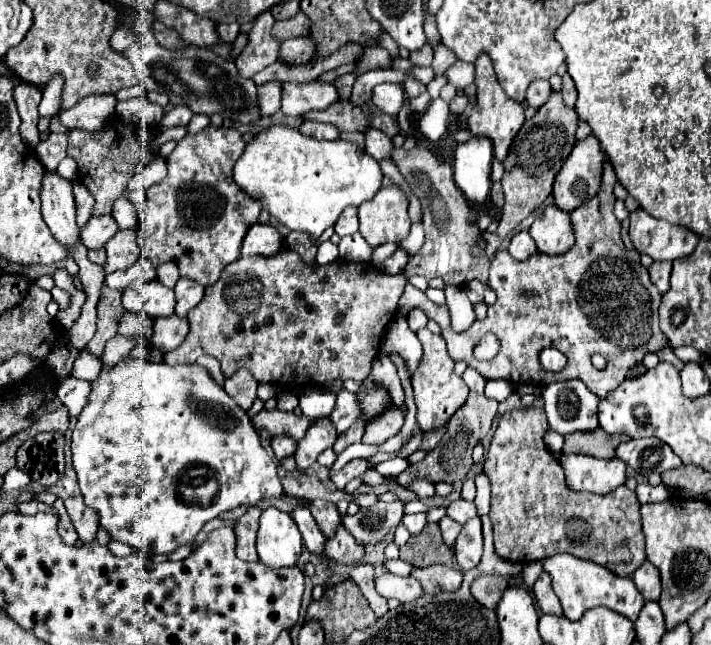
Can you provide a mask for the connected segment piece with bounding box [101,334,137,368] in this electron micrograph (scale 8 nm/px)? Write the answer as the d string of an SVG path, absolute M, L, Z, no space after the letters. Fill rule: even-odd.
M117 334L113 340L107 342L105 346L105 352L101 356L101 362L103 362L103 368L113 368L117 366L133 348L135 348L137 340L131 340L131 338L125 338L121 334Z

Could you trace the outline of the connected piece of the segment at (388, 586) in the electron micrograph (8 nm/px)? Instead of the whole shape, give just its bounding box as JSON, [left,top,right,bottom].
[375,572,423,604]

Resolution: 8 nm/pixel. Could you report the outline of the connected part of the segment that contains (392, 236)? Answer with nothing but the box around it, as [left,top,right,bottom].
[359,186,409,246]

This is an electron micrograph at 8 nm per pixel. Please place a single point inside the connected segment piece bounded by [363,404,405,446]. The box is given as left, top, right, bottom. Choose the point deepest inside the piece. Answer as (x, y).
(379, 430)

